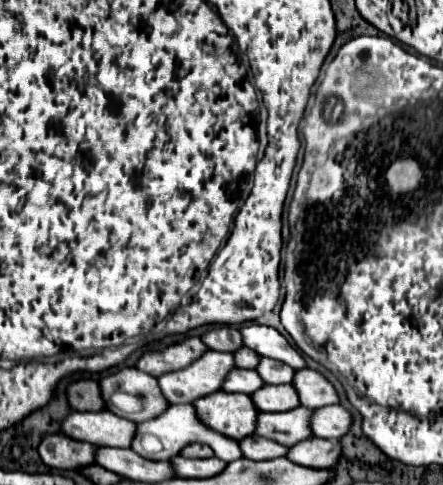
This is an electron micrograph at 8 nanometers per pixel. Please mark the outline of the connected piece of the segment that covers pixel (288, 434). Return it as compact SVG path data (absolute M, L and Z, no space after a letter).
M296 407L284 413L260 413L256 433L272 441L278 441L286 447L296 445L298 441L312 437L310 413L312 411L306 407Z

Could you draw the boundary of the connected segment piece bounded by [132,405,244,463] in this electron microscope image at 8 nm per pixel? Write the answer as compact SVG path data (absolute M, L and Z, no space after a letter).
M170 405L160 417L150 419L146 423L138 425L138 435L132 441L132 449L152 461L168 461L170 457L180 455L180 451L186 445L192 443L206 443L212 447L212 451L216 453L218 459L222 461L234 461L234 459L242 459L242 449L238 449L236 441L230 441L230 437L222 437L222 433L214 433L214 429L206 429L206 425L202 425L202 421L198 421L194 407L192 405Z

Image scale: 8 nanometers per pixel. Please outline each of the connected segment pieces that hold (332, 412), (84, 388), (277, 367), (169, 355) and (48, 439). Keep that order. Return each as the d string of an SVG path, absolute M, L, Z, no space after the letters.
M342 405L320 407L312 415L312 431L316 437L342 439L352 425L352 413Z
M76 381L68 387L68 403L74 411L104 411L106 401L102 399L100 385L96 381Z
M262 357L260 359L260 365L256 369L260 373L260 377L270 383L270 385L282 385L282 383L292 383L294 379L294 369L290 369L288 365L280 363L280 361L274 361L274 359L268 359L268 357Z
M190 337L164 351L148 351L136 367L144 373L150 373L152 377L160 377L162 373L184 369L186 365L190 365L190 361L196 361L196 357L202 357L202 353L206 351L208 347L200 337Z
M64 433L46 435L38 447L42 461L54 469L82 469L94 463L94 445L74 441Z

